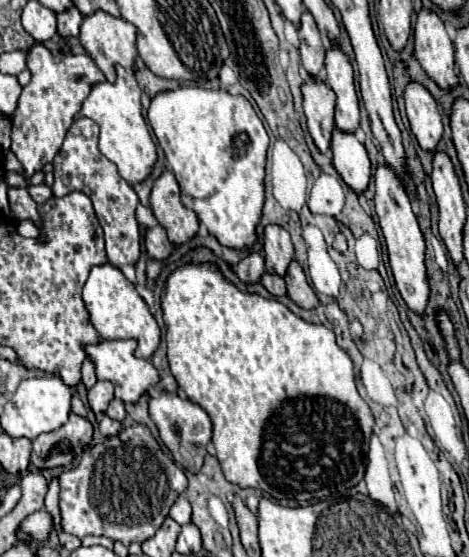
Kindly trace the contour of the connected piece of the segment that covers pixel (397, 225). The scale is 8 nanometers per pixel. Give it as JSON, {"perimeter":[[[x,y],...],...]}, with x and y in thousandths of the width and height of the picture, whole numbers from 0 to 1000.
{"perimeter":[[[814,296],[802,303],[802,382],[806,382],[806,397],[827,440],[827,458],[832,458],[832,476],[836,476],[836,490],[844,501],[844,515],[857,530],[857,537],[866,540],[866,548],[896,569],[904,569],[908,548],[913,548],[913,533],[917,533],[917,508],[913,508],[913,494],[908,494],[908,476],[904,476],[904,454],[908,454],[908,436],[900,425],[900,415],[891,408],[891,397],[878,382],[874,372],[874,357],[857,336],[857,325],[849,321],[849,314],[827,300]]]}

